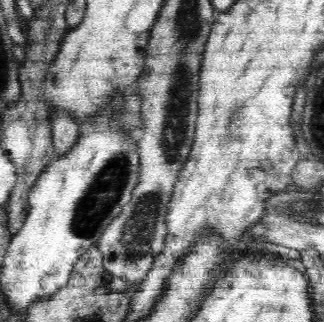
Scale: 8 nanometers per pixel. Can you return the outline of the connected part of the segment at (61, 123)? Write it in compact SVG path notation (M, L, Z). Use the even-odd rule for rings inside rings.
M53 109L51 128L53 133L53 146L55 157L66 155L80 137L80 127L69 111Z

